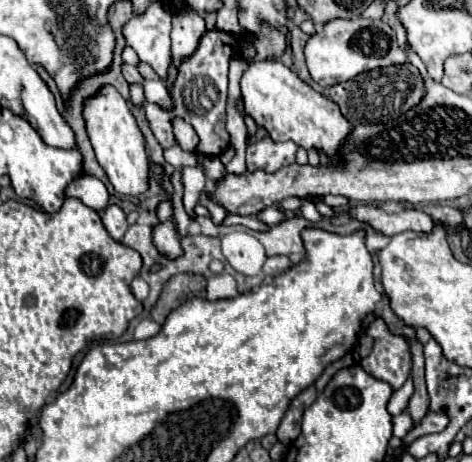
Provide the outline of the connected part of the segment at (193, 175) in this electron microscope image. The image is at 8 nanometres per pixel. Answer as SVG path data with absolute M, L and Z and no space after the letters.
M191 166L183 168L181 174L183 174L183 184L185 184L183 204L185 204L187 214L193 218L193 216L195 216L195 214L193 214L193 206L197 204L199 194L201 194L203 188L205 188L205 174L203 174L201 168L191 168Z

